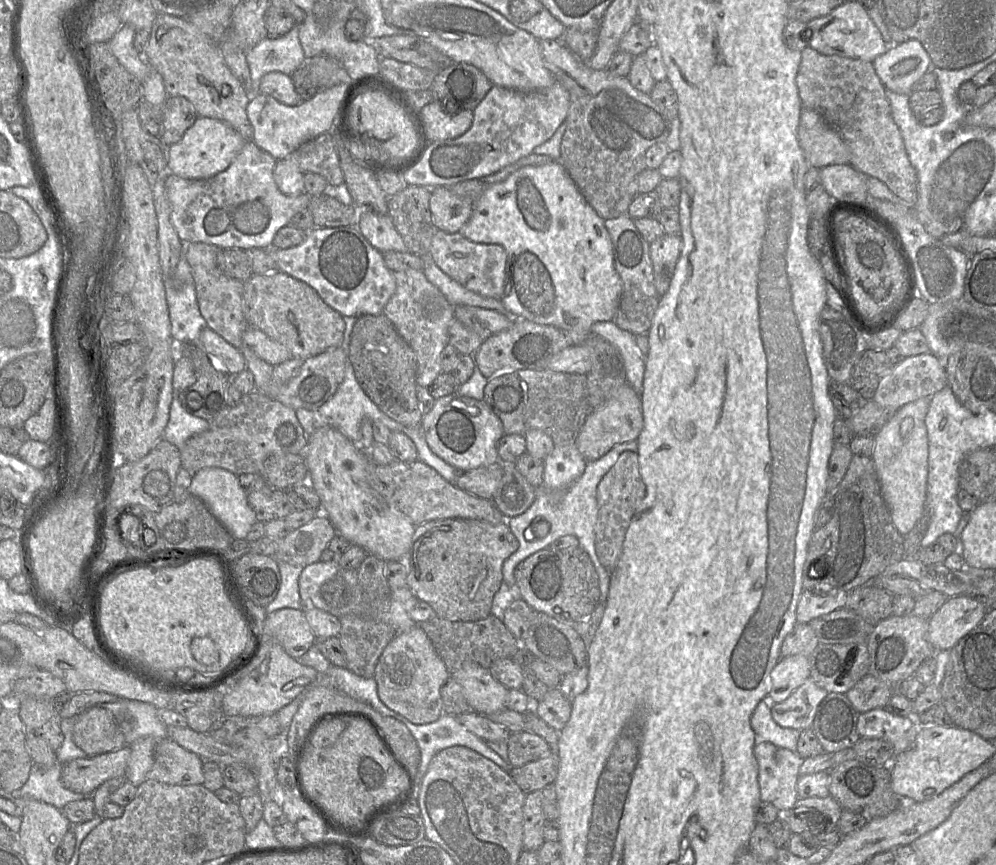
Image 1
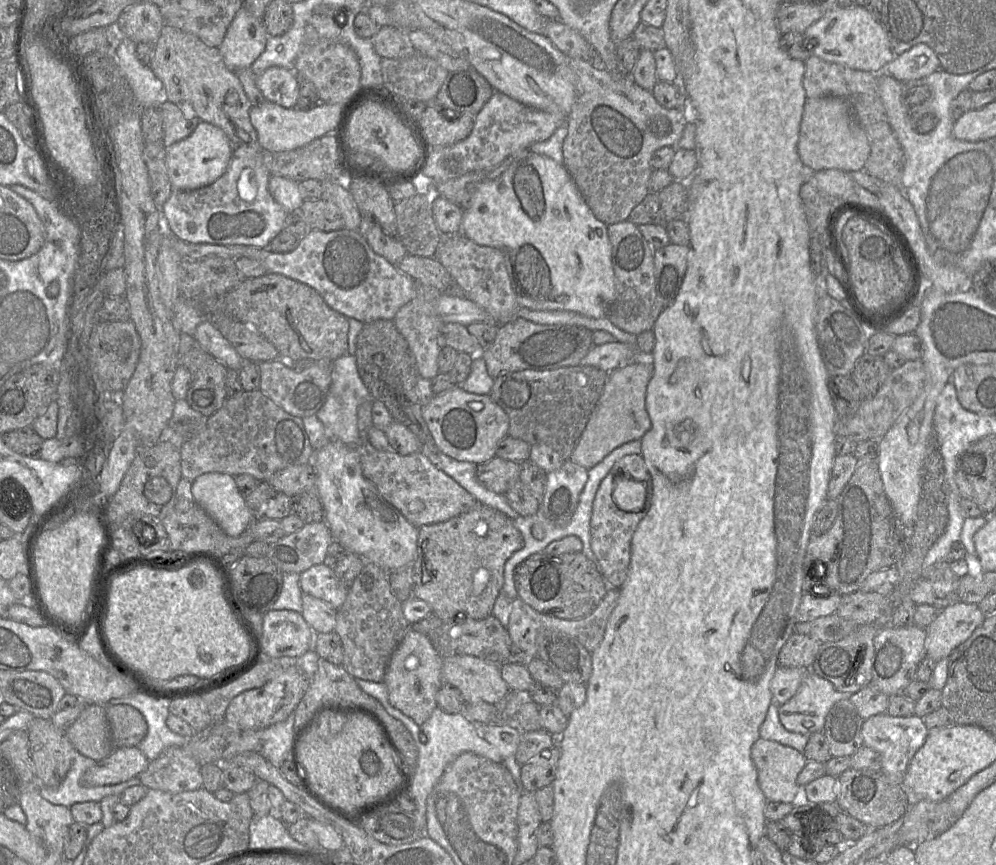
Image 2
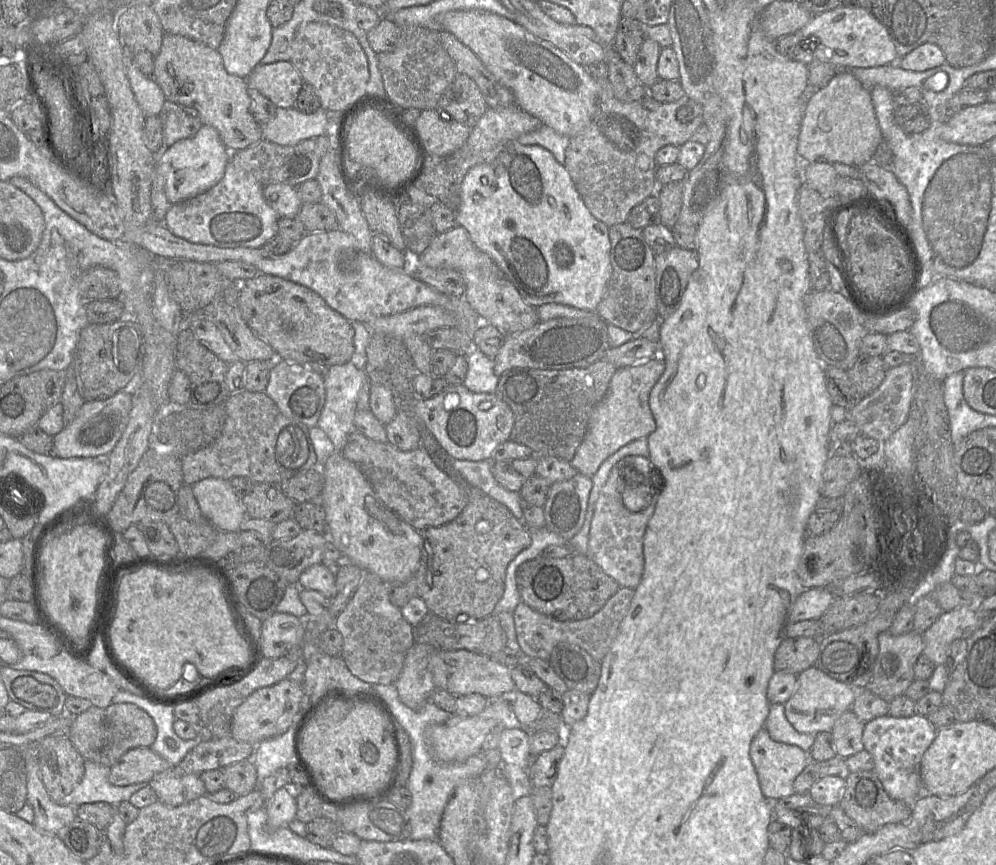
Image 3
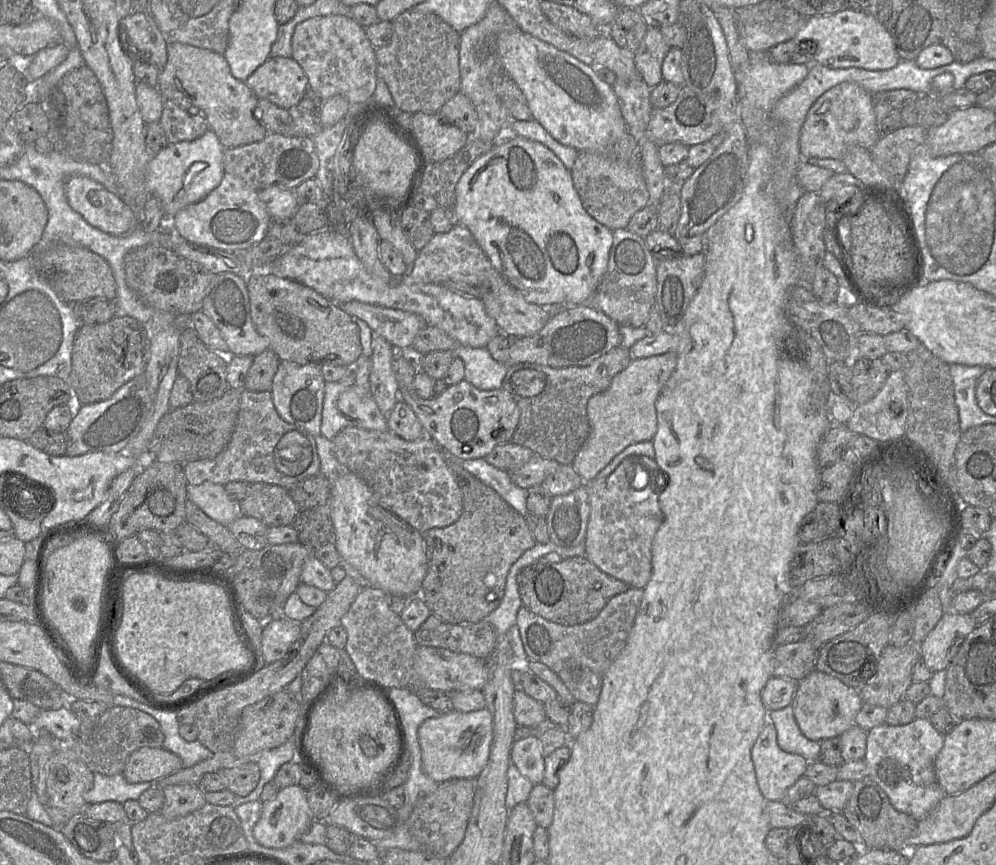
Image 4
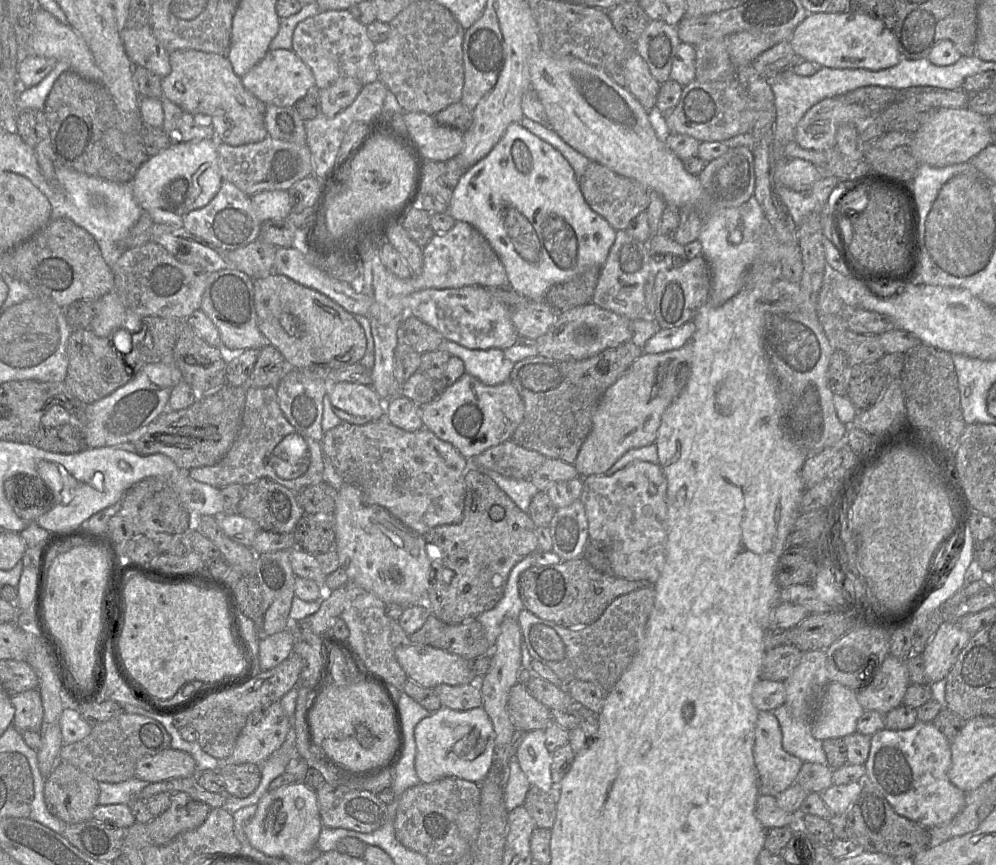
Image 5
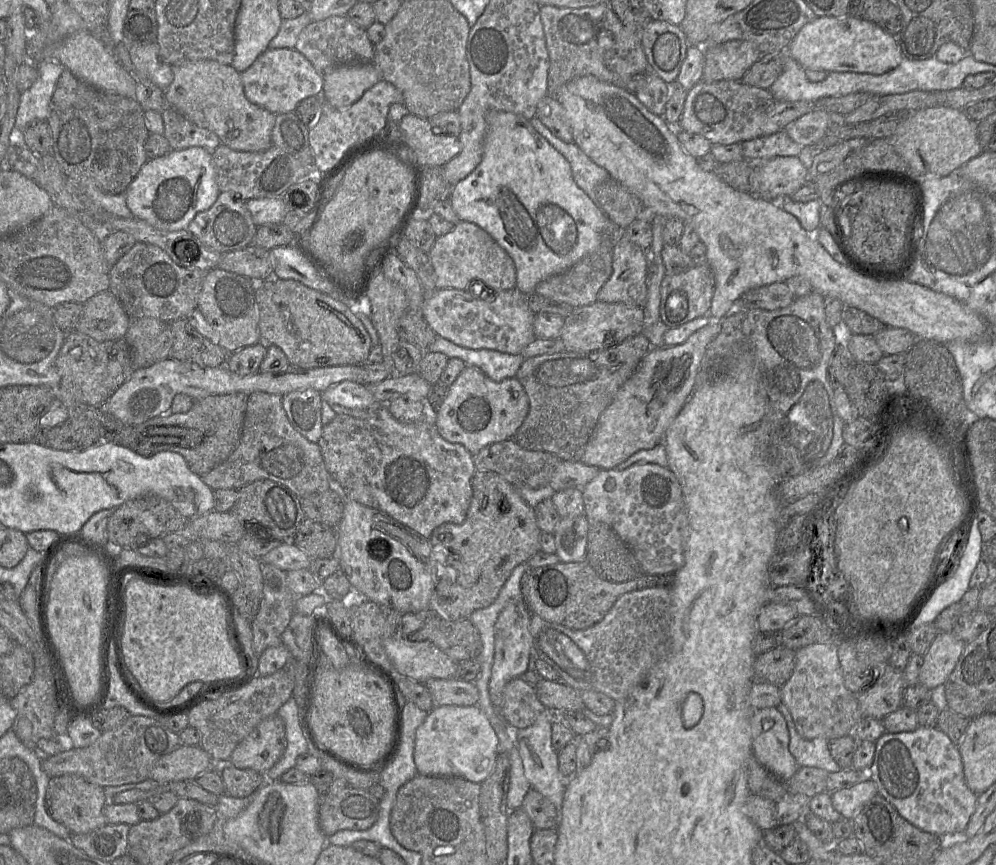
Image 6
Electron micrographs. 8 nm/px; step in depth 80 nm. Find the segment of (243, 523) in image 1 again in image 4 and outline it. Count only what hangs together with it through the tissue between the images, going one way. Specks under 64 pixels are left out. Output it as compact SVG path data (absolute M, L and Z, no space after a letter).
M203 482L187 485L187 499L197 505L208 517L229 526L240 515L240 502L235 502L226 493L225 485Z

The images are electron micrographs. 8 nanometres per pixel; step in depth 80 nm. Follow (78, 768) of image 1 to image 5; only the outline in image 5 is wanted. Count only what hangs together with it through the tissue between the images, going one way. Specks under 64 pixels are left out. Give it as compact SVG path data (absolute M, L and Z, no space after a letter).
M168 748L142 757L137 762L134 778L154 783L198 774L196 762L188 752Z

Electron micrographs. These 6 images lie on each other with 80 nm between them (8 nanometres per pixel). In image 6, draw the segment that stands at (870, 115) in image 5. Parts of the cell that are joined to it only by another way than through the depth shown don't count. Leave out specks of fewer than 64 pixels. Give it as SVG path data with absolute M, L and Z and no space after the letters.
M812 111L790 123L784 131L800 146L815 146L828 130L829 113Z

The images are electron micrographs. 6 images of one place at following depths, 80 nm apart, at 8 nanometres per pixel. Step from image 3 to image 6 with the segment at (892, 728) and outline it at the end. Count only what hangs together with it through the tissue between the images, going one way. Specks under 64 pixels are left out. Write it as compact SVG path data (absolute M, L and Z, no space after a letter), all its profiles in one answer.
M936 727L883 734L875 742L873 763L866 772L897 812L915 827L935 836L963 834L978 796L966 784L958 746Z

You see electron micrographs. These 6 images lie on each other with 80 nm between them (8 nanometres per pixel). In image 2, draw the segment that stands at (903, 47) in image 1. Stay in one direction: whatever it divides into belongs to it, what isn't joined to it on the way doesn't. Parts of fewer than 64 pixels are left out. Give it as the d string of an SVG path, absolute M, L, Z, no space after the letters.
M924 43L914 45L896 56L885 67L885 72L894 79L907 83L928 76L940 68L936 53Z

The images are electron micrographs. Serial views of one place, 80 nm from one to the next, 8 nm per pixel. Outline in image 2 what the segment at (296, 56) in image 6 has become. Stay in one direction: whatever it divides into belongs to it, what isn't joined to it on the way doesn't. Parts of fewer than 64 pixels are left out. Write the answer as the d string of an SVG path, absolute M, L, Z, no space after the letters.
M272 66L255 76L256 85L267 101L293 108L298 99L298 76L294 70Z

